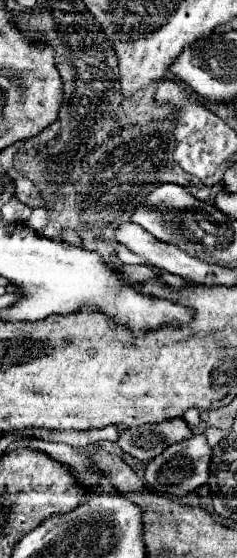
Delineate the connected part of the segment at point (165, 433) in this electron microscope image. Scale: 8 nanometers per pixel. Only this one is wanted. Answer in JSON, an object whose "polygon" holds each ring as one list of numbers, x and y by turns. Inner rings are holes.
{"polygon":[[171,418,159,424,145,424,137,428,119,430,117,444,123,452,135,456,137,460,147,462,157,454,161,454,165,446,173,442,181,442,191,434,193,434,191,428,181,418]]}

